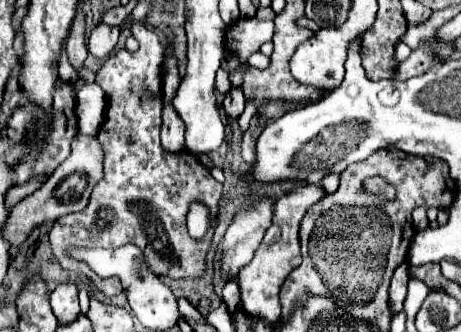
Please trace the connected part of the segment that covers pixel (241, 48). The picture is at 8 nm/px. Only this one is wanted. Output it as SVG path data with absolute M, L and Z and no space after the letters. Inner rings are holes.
M255 17L251 19L239 19L235 21L227 33L225 33L225 49L229 55L237 57L239 67L231 73L231 85L241 87L243 83L243 69L247 69L249 55L257 53L259 47L273 37L273 21L259 21Z

